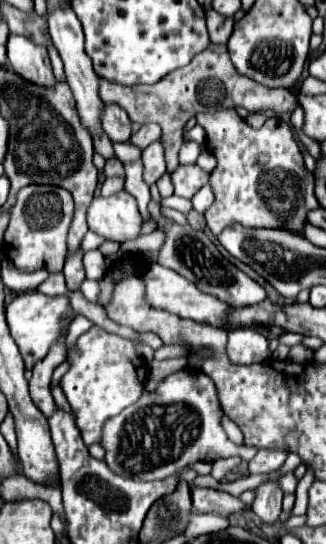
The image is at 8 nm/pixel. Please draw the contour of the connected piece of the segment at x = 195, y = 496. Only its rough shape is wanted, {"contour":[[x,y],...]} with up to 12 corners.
{"contour":[[212,487],[192,489],[198,513],[234,515],[250,509]]}

